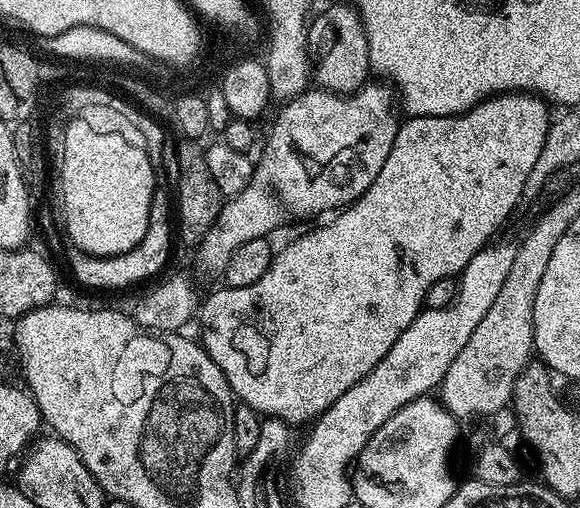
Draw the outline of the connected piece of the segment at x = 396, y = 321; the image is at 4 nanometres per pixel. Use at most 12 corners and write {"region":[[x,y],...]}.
{"region":[[544,97],[413,116],[199,339],[307,425],[522,204]]}

